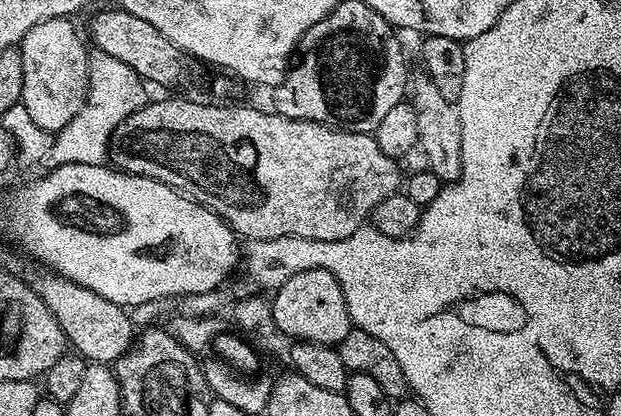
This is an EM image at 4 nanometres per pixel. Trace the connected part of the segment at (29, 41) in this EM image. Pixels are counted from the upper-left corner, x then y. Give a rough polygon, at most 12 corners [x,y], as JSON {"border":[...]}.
{"border":[[67,18],[18,44],[21,103],[40,133],[83,109],[89,48]]}

